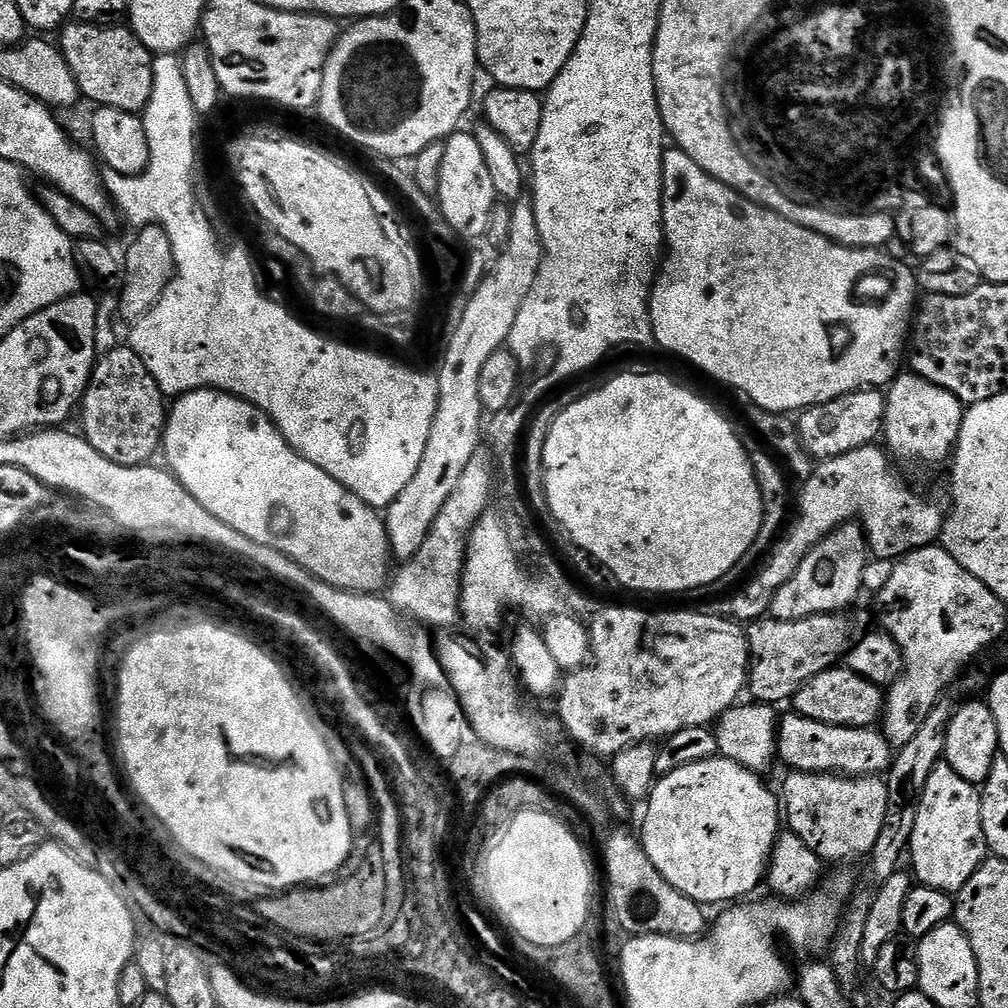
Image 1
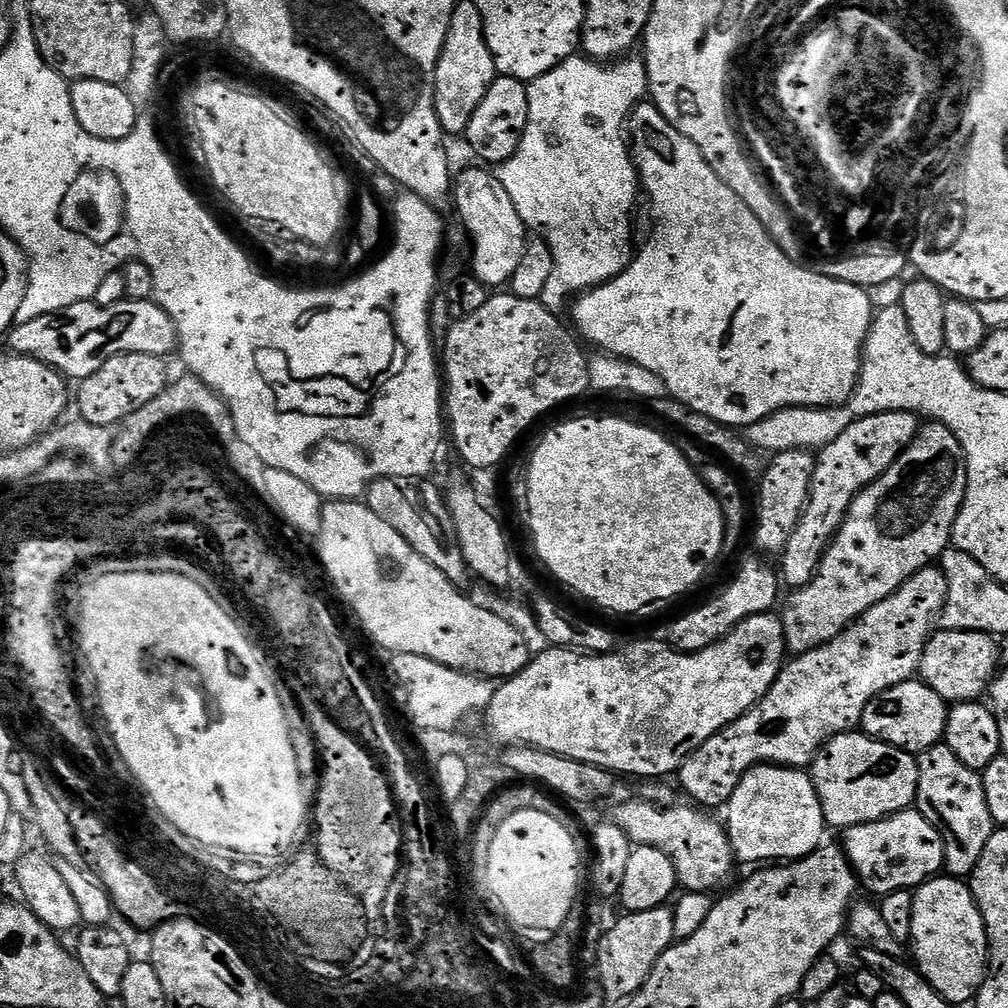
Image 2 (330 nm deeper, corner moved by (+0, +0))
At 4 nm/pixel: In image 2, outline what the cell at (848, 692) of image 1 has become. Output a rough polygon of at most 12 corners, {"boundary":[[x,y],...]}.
{"boundary":[[913,678],[875,696],[860,728],[919,754],[945,739],[949,705]]}

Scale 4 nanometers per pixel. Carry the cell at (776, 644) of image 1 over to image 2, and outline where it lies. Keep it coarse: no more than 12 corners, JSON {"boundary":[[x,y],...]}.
{"boundary":[[933,631],[919,679],[949,705],[979,701],[998,675],[987,632]]}

